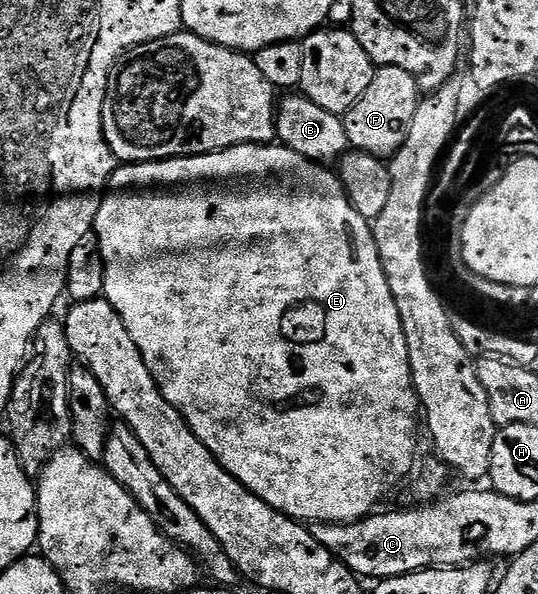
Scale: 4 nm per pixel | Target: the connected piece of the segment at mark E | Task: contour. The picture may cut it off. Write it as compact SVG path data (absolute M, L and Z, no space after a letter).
M268 143L265 145L228 145L225 149L217 149L213 153L199 153L195 157L171 157L167 161L153 161L150 163L127 163L116 168L109 182L110 188L119 189L102 198L99 210L95 213L93 232L99 240L99 250L103 256L105 267L105 287L103 297L121 315L125 323L125 331L137 343L137 351L141 351L141 359L145 359L145 367L149 367L149 375L157 383L161 395L174 409L187 420L187 426L201 439L203 446L219 461L219 466L229 475L233 475L253 495L257 495L269 507L300 523L314 523L317 521L332 521L345 523L346 521L360 521L376 508L375 505L382 497L387 497L411 472L415 469L415 448L419 445L419 429L421 433L421 406L419 396L411 385L409 371L409 351L405 343L405 335L401 327L401 315L397 315L397 303L393 303L393 291L389 291L389 283L385 271L381 267L381 259L377 251L375 234L372 226L352 207L343 190L338 176L334 172L326 173L322 164L305 159L297 155L297 151L288 149L282 143Z

